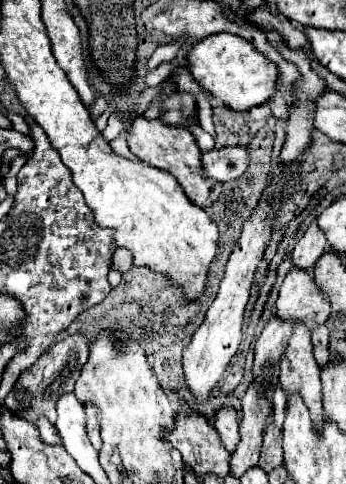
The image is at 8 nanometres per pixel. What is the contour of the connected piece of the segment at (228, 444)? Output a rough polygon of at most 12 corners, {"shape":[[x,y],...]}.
{"shape":[[231,405],[213,415],[225,449],[239,443],[237,411]]}

